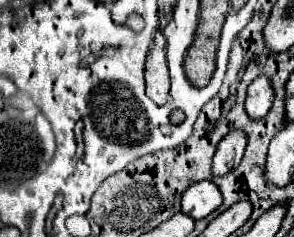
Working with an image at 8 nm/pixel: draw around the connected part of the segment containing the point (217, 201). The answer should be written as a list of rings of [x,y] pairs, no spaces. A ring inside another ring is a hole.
[[[197,181],[181,195],[181,213],[191,219],[203,219],[221,205],[221,193],[213,181]]]

